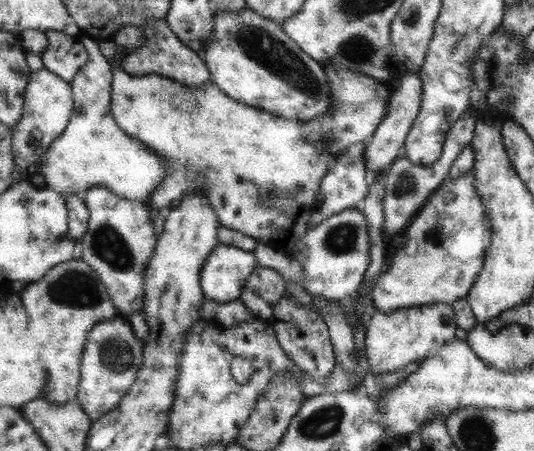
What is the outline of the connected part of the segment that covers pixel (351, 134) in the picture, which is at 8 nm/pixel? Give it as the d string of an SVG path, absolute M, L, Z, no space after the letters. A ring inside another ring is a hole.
M119 46L114 62L110 65L111 113L124 133L155 150L167 160L169 166L165 181L154 190L148 205L161 210L188 194L202 194L212 205L221 226L243 232L257 243L268 244L287 253L292 251L299 238L309 229L314 200L318 198L318 186L329 171L330 161L342 154L350 144L367 142L372 137L386 116L391 96L387 84L326 62L322 70L332 93L329 112L324 117L310 121L290 120L231 100L211 81L194 89L156 73L138 75L124 72L122 60L126 58L127 52L128 49ZM266 195L274 201L273 205L262 204Z

